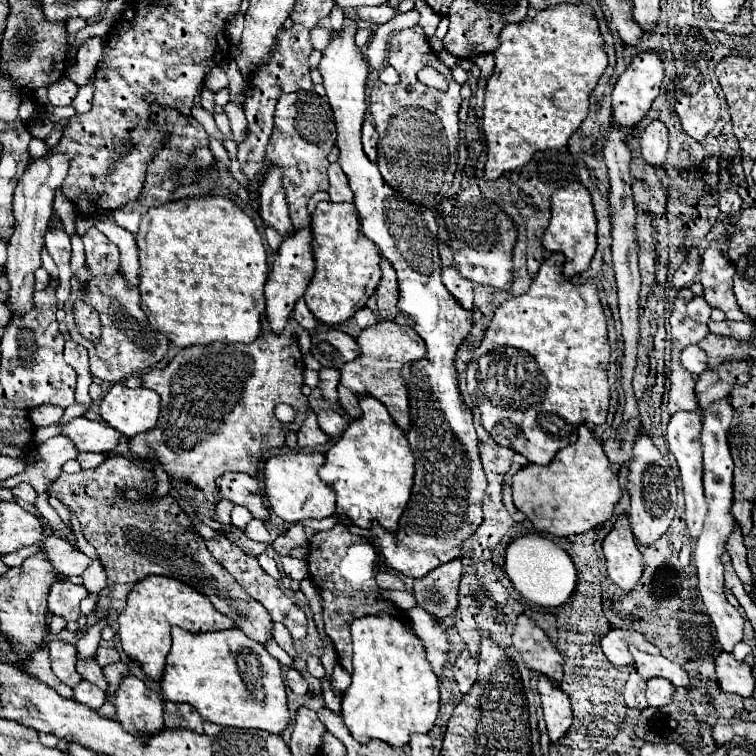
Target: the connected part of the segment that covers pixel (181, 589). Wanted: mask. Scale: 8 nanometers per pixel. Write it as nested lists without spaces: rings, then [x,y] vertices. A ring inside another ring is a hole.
[[[148,576],[148,580],[140,580],[134,584],[128,594],[128,604],[118,618],[118,636],[122,650],[130,660],[134,660],[140,670],[154,682],[162,680],[166,668],[166,654],[170,648],[170,628],[180,626],[190,632],[214,632],[234,628],[232,620],[216,612],[206,596],[200,596],[194,588],[188,588],[180,580],[172,580],[166,576]]]

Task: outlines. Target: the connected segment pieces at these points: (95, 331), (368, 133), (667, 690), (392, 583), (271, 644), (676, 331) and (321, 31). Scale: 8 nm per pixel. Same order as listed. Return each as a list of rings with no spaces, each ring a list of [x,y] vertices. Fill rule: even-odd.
[[[76,302],[74,320],[82,336],[88,336],[88,340],[96,340],[96,336],[100,334],[100,318],[96,316],[94,308],[88,308],[88,304],[84,302]]]
[[[364,122],[362,126],[362,146],[364,146],[364,154],[368,156],[368,160],[376,162],[376,142],[378,142],[378,132],[374,130],[374,126],[370,122]]]
[[[652,678],[652,680],[648,680],[646,698],[648,698],[650,706],[662,708],[662,706],[666,706],[666,704],[672,702],[672,696],[674,696],[674,686],[668,680],[664,680],[664,678]]]
[[[380,572],[376,576],[378,580],[378,586],[384,588],[384,590],[404,590],[404,582],[392,574],[386,574],[386,572]]]
[[[274,639],[269,640],[265,646],[270,655],[274,656],[282,665],[290,667],[293,662],[293,658],[290,657]]]
[[[682,288],[676,296],[674,302],[674,310],[670,314],[670,332],[672,332],[672,354],[680,354],[686,346],[690,344],[698,344],[706,334],[708,334],[708,326],[700,324],[692,318],[688,318],[686,314],[686,304],[692,298],[692,290],[690,288]]]
[[[314,26],[314,28],[310,30],[310,38],[312,38],[314,50],[322,51],[322,48],[329,44],[330,30],[328,30],[328,28],[322,28],[322,26]]]

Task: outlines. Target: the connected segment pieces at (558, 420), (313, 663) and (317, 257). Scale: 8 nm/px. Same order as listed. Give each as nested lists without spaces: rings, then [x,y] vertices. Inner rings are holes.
[[[548,256],[532,280],[530,290],[524,296],[500,304],[480,348],[472,352],[472,362],[466,372],[468,392],[482,412],[480,420],[486,432],[500,446],[508,446],[528,458],[528,462],[540,466],[550,464],[560,448],[576,442],[580,424],[604,424],[610,404],[610,344],[598,288],[592,282],[572,284],[562,274],[562,264],[562,256]]]
[[[310,656],[310,658],[306,660],[306,666],[308,666],[308,672],[310,672],[314,678],[322,680],[322,678],[326,676],[324,666],[322,666],[322,662],[320,662],[320,658],[318,658],[318,656]]]
[[[320,202],[312,214],[312,256],[316,262],[312,282],[304,292],[308,310],[324,324],[342,324],[366,306],[380,280],[378,248],[360,232],[354,204]]]

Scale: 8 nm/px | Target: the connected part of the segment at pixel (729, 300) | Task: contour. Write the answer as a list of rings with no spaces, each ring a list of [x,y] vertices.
[[[710,242],[710,246],[702,254],[700,264],[700,284],[704,286],[704,300],[712,308],[720,308],[728,320],[748,320],[740,308],[736,308],[732,278],[736,274],[736,266],[722,252],[722,242]]]

